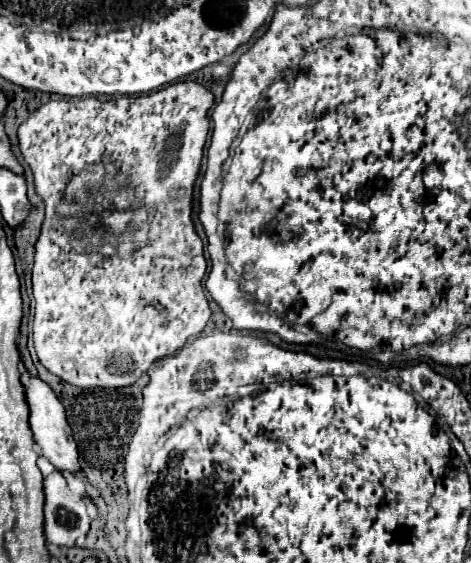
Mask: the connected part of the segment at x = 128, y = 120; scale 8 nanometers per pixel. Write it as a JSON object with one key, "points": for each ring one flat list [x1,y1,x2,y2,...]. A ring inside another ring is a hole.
{"points":[[178,81,160,91,146,95,50,101,40,109,36,109,36,113,30,115,20,125,18,129,20,149,24,153,26,163,32,167,36,191,40,193,45,203,45,218,35,245,34,271,32,271,32,285,36,299,36,313,32,325,34,349,38,353,40,363,48,371,60,375,64,381,82,389,132,385,140,379,140,371,146,371,160,357,172,355,188,341,188,337,202,333,202,329,206,327,212,315,202,289,206,259,204,259,202,239,194,231,190,213,192,213,192,187,200,171,202,151,208,133,206,113,212,107,212,103,214,103,214,95,206,87,194,81],[104,159,112,161,118,173,124,173,124,177,132,185,136,185,134,195,140,201,140,205,148,211,150,229,148,229,148,242,145,245,134,242,128,245,129,249,123,248,125,251,123,258,128,258,130,254,128,259,122,259,118,255,108,255,108,257,102,255,102,259,98,259,96,265,92,265,90,263,92,253,84,249,76,249,72,245,72,241,76,239,74,233,62,226,51,227,50,224,71,177,88,169,92,163,102,163]]}

